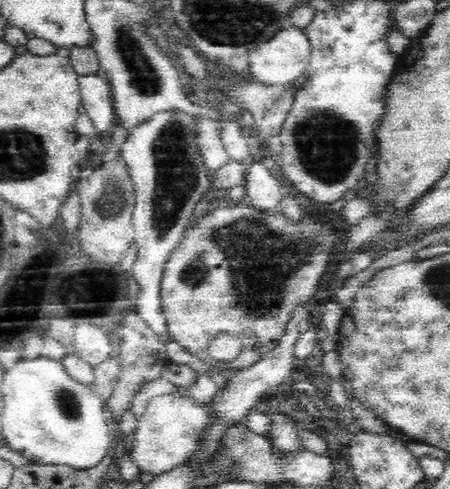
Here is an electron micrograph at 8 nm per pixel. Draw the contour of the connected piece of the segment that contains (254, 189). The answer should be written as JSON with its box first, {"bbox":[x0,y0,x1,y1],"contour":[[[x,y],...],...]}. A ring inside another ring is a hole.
{"bbox":[245,161,284,213],"contour":[[[260,161],[248,163],[245,170],[245,194],[250,198],[249,204],[263,213],[279,210],[279,202],[284,194],[280,179]]]}

